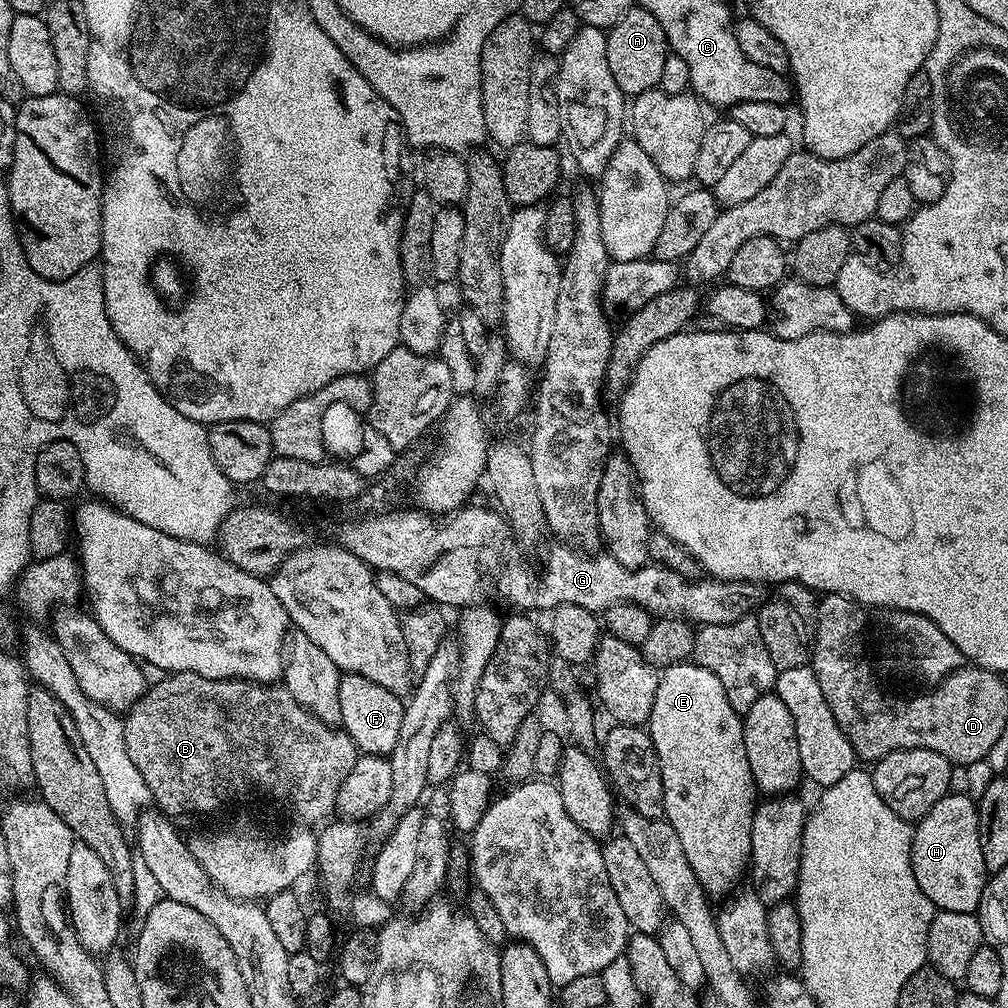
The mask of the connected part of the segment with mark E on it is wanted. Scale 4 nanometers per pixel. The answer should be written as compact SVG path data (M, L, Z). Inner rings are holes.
M695 662L672 664L660 672L658 694L654 694L654 708L650 710L646 730L654 742L662 770L663 819L674 826L674 834L678 834L682 850L686 850L686 862L690 862L690 870L694 870L700 885L709 897L716 898L743 872L745 875L752 855L750 830L758 789L750 774L750 758L746 758L741 713L730 706L722 682L718 682L710 670Z

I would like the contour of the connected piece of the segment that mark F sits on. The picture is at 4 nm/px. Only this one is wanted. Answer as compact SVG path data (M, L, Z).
M341 675L338 690L338 704L342 706L340 724L348 737L356 743L361 753L369 756L388 756L398 742L398 730L402 730L402 714L405 701L399 696L390 694L386 686L370 682L370 678Z

